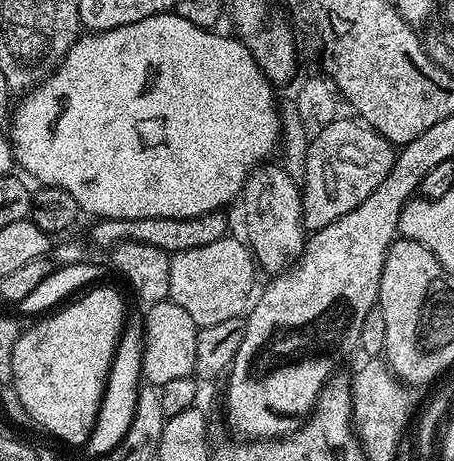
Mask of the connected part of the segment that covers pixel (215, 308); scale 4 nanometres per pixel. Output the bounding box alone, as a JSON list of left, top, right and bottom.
[169,236,255,328]

